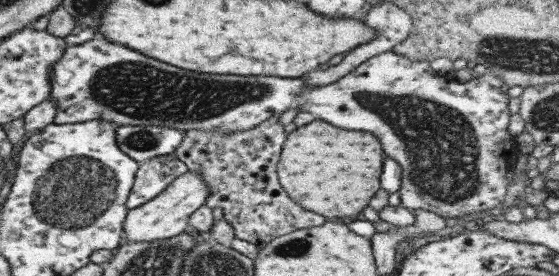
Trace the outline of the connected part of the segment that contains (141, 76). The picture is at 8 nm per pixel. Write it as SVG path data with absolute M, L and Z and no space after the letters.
M96 36L80 45L67 46L62 58L53 64L51 76L49 97L55 100L54 123L58 125L104 120L116 126L162 126L182 132L216 129L218 133L236 133L250 131L274 115L298 108L338 128L368 130L380 138L384 154L401 166L401 206L412 211L429 210L445 219L480 211L496 214L507 201L511 186L508 170L512 170L520 154L517 140L508 132L509 87L502 79L489 73L460 82L438 75L427 60L410 60L391 50L365 60L332 84L307 87L306 76L218 76L180 70Z

